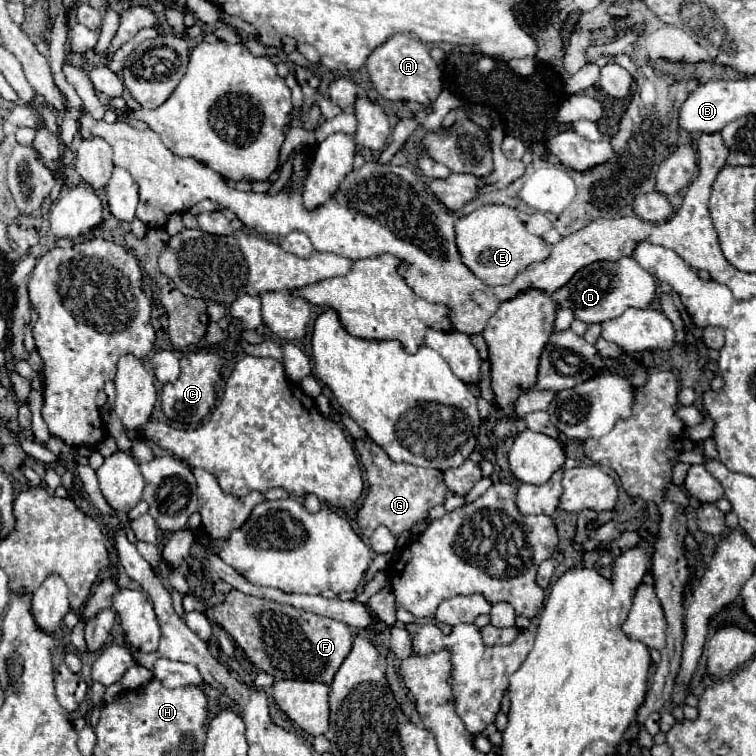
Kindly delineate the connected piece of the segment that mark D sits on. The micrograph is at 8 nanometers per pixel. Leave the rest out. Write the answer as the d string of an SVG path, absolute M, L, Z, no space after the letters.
M625 256L617 262L595 262L579 270L565 286L551 294L555 308L569 308L581 322L607 322L621 316L627 308L647 308L657 298L655 278L643 270L633 258Z

